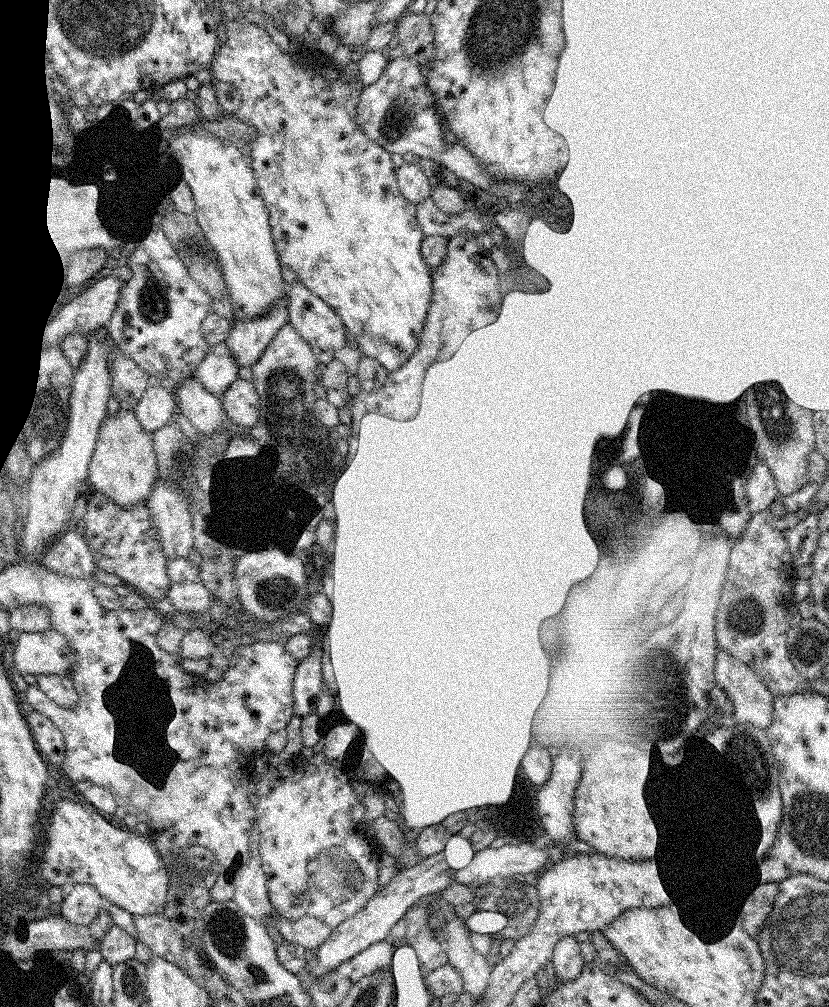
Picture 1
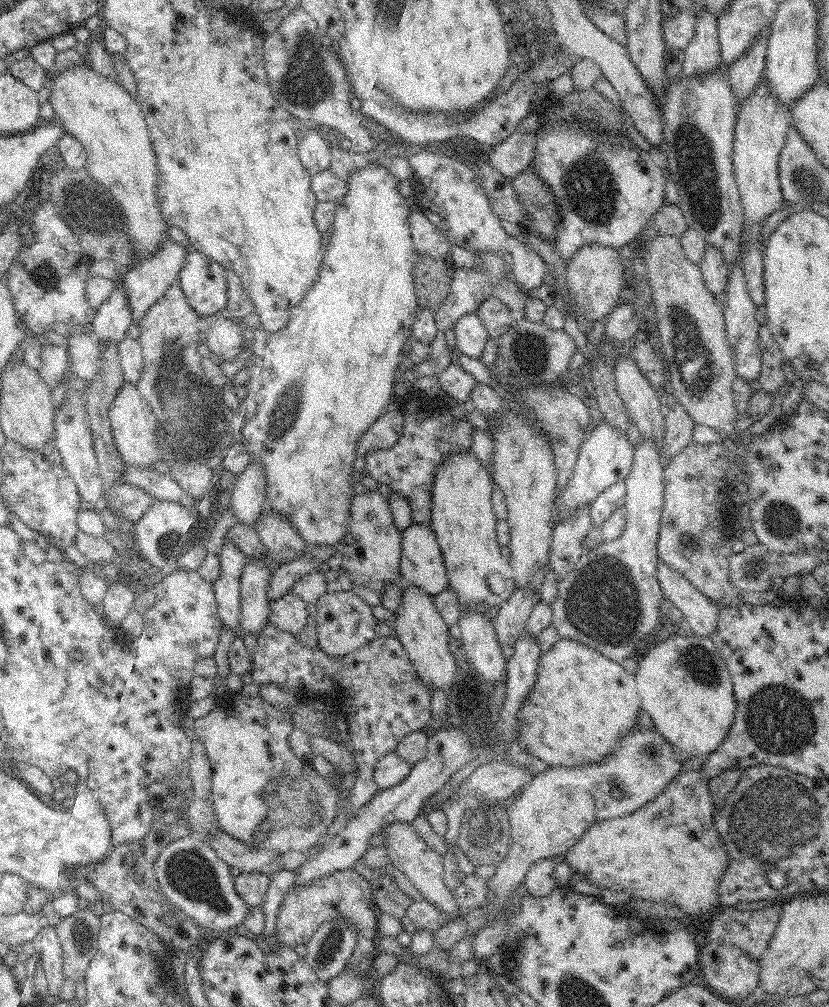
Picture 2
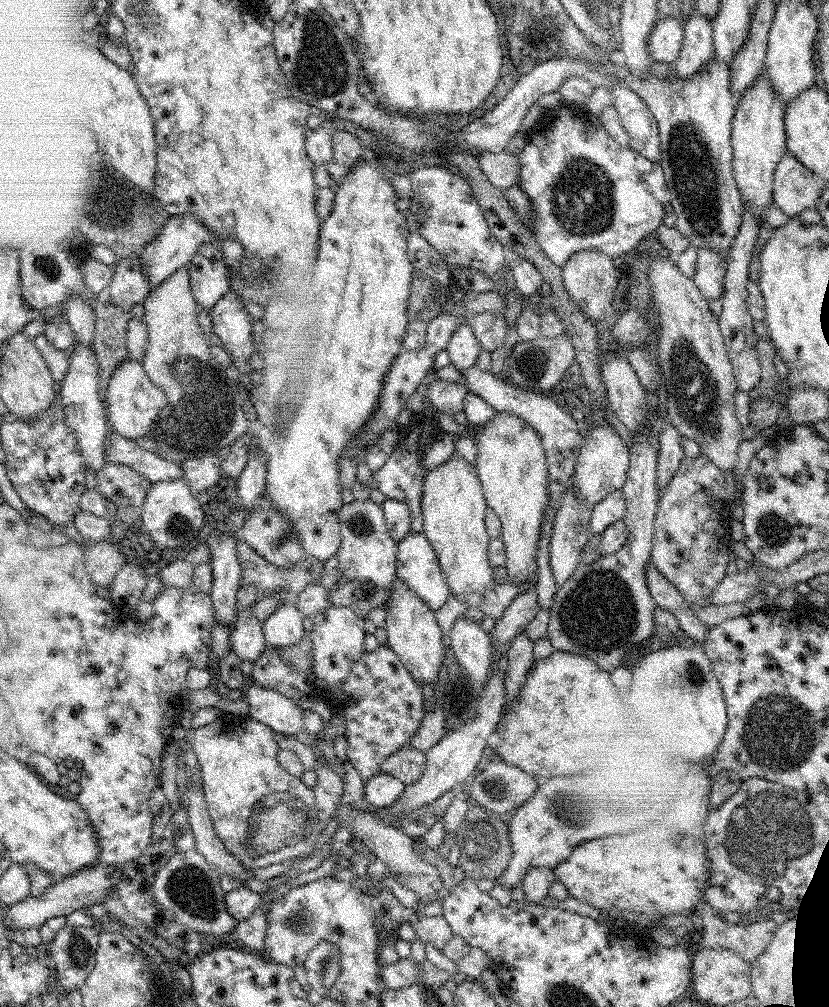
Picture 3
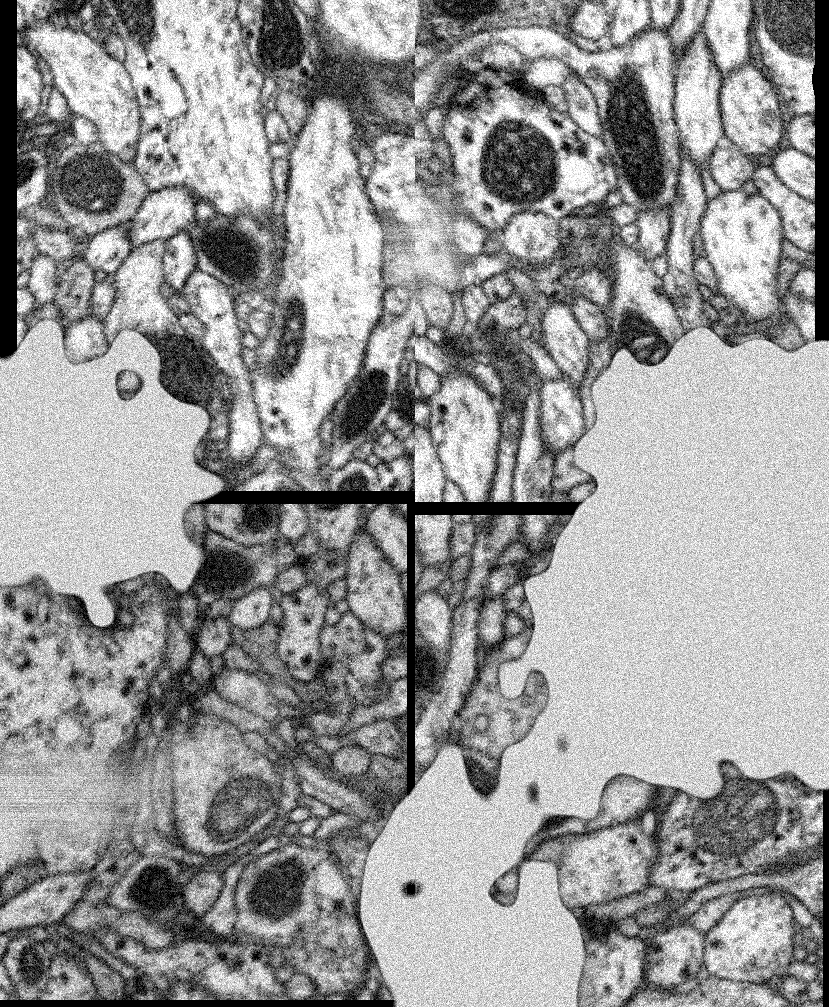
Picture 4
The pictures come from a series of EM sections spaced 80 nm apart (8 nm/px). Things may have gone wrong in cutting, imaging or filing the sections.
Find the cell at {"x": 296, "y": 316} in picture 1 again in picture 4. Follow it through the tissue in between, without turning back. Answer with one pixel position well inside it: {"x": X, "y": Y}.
{"x": 179, "y": 258}

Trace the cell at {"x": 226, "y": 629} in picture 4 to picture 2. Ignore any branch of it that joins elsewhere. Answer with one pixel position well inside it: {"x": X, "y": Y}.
{"x": 254, "y": 580}

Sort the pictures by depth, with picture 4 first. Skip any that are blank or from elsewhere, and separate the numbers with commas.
4, 3, 2, 1

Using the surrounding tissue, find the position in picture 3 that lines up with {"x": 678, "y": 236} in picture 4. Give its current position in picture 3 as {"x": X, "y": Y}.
{"x": 736, "y": 266}

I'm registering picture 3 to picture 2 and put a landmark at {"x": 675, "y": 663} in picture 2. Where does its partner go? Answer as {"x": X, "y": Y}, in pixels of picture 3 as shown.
{"x": 670, "y": 677}

